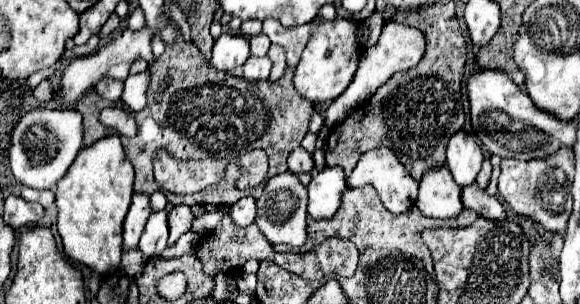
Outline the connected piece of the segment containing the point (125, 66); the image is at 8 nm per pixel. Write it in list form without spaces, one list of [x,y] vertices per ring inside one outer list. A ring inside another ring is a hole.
[[[144,24],[142,30],[124,28],[124,30],[120,30],[106,46],[98,48],[94,54],[72,60],[72,62],[66,66],[64,76],[62,76],[58,104],[72,104],[72,102],[76,102],[78,98],[82,98],[82,94],[84,94],[88,88],[96,86],[98,80],[102,80],[102,78],[126,80],[128,70],[130,70],[130,64],[132,64],[134,60],[138,60],[138,58],[142,58],[142,60],[146,60],[146,62],[152,64],[152,62],[154,62],[154,56],[152,50],[150,50],[150,42],[152,42],[152,36],[150,36],[150,26],[148,26],[148,24]]]

